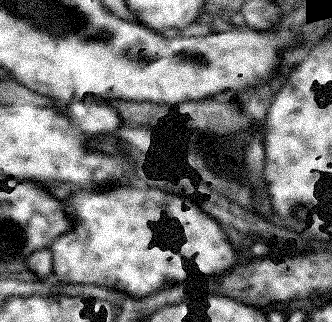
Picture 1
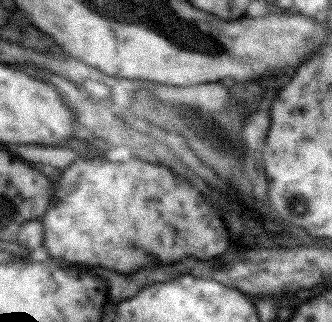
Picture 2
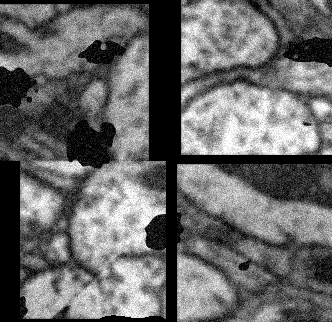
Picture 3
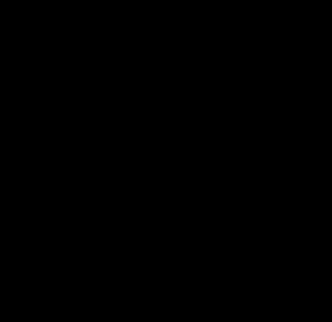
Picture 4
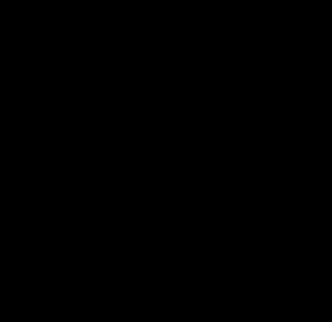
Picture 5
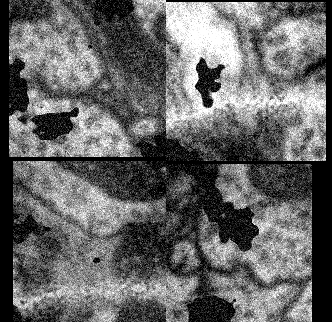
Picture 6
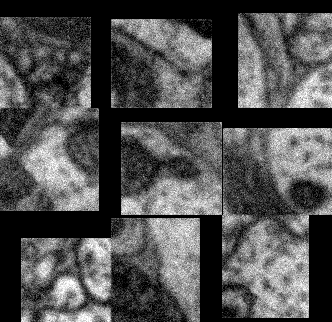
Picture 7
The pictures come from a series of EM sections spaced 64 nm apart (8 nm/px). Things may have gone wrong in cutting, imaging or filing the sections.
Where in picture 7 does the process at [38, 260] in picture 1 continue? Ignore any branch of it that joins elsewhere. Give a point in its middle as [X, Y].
[68, 293]

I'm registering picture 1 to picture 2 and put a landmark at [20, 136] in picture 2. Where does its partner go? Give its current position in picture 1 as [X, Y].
[19, 166]

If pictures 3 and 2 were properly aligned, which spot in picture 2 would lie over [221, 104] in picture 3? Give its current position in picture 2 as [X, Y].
[169, 293]

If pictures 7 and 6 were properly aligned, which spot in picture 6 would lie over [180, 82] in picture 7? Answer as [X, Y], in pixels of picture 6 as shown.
[92, 243]

